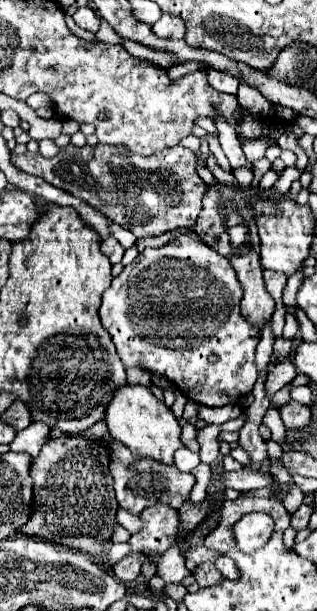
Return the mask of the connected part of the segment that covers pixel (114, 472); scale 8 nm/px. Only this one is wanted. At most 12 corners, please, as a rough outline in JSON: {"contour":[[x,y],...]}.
{"contour":[[105,421],[81,433],[111,447],[117,503],[131,515],[167,503],[179,509],[195,485],[175,465],[135,457]]}

